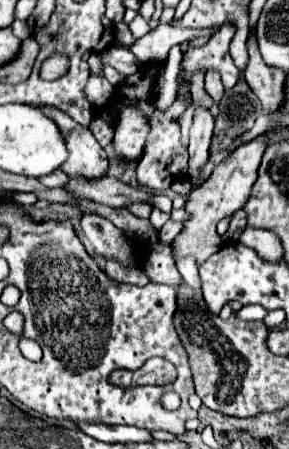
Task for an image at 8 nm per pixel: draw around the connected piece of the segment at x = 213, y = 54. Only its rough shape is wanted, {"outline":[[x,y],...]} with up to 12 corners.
{"outline":[[226,24],[202,48],[188,48],[186,76],[214,68],[224,88],[240,80],[228,54],[236,26]]}

